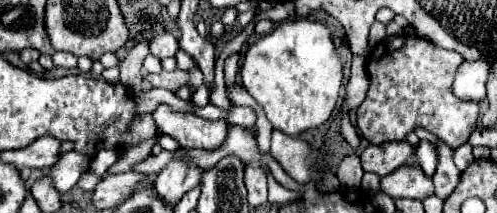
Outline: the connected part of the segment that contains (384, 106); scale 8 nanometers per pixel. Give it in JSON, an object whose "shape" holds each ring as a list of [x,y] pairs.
{"shape":[[[397,34],[383,38],[371,50],[365,68],[369,74],[369,90],[357,108],[361,136],[377,146],[393,140],[401,142],[409,132],[425,128],[451,148],[465,144],[477,126],[479,104],[461,100],[451,92],[455,72],[461,64],[461,54],[443,50],[419,36]]]}

